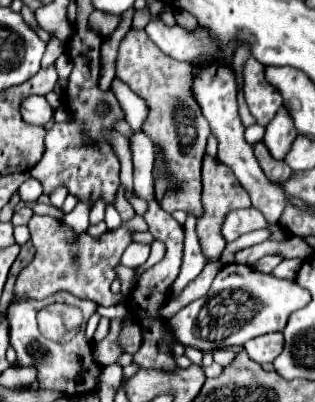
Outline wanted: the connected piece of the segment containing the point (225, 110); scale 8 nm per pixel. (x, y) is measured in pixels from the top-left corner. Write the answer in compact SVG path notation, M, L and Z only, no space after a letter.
M214 62L210 66L204 68L194 68L196 74L196 82L194 82L194 94L196 100L200 102L202 114L204 118L210 122L210 128L214 132L214 136L218 138L218 158L222 164L226 164L228 168L232 168L232 172L236 174L236 178L240 180L240 184L244 186L244 190L248 192L252 206L256 206L256 210L260 210L264 214L264 218L268 218L268 222L278 222L280 214L286 208L286 194L282 190L280 184L270 182L260 164L254 158L252 146L244 140L244 126L240 122L238 116L238 104L236 104L236 82L234 82L234 74L230 72L228 66L224 66L222 62Z

